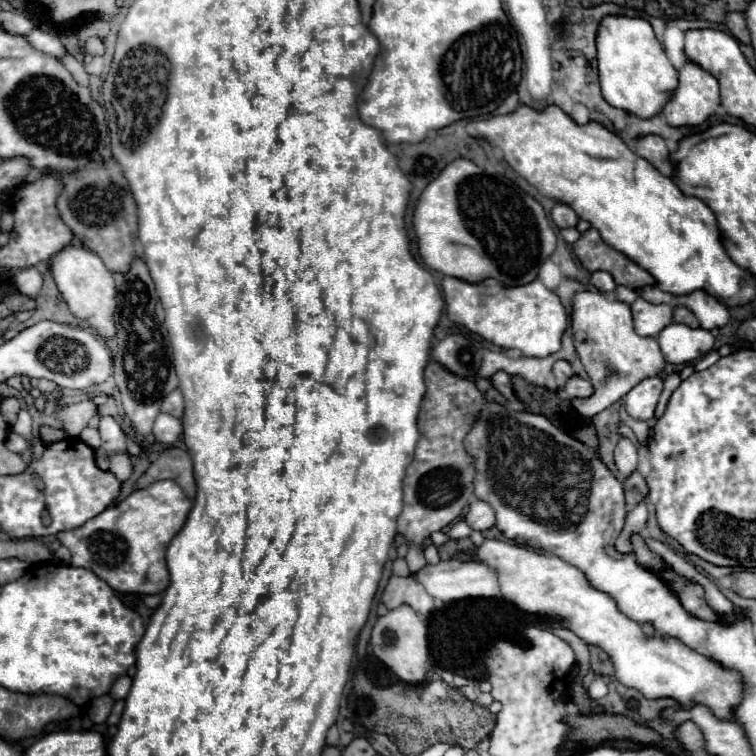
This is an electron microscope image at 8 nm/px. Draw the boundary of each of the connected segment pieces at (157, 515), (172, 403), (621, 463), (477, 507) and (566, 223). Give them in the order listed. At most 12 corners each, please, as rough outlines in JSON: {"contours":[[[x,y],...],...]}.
{"contours":[[[133,491],[57,539],[121,593],[163,593],[191,501]],[[179,389],[163,399],[161,411],[183,417],[183,395]],[[619,437],[615,465],[621,475],[637,469],[637,447]],[[475,499],[469,505],[465,523],[485,531],[495,525],[489,503]],[[557,203],[551,219],[559,229],[575,227],[577,213]]]}

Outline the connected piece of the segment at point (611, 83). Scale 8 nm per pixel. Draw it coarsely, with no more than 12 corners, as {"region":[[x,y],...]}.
{"region":[[605,17],[597,33],[607,103],[661,115],[677,89],[653,27]]}

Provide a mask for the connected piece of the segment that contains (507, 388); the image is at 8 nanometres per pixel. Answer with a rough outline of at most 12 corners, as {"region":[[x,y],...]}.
{"region":[[505,371],[491,375],[491,385],[513,399],[511,379]]}

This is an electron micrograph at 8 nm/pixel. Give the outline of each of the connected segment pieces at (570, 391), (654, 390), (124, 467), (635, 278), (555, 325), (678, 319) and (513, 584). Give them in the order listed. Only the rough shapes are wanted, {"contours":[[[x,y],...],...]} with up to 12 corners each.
{"contours":[[[571,377],[565,395],[591,397],[593,385],[587,379]],[[661,377],[643,379],[625,395],[635,419],[651,421],[661,391]],[[127,453],[111,457],[109,471],[119,481],[129,479],[133,471]],[[587,229],[573,251],[587,271],[607,271],[617,285],[639,289],[655,279]],[[539,279],[441,285],[449,319],[501,349],[549,357],[567,311]],[[683,305],[673,311],[675,323],[699,327],[697,317]],[[487,539],[477,557],[527,613],[601,647],[647,699],[735,721],[735,669],[643,633],[555,555]]]}

